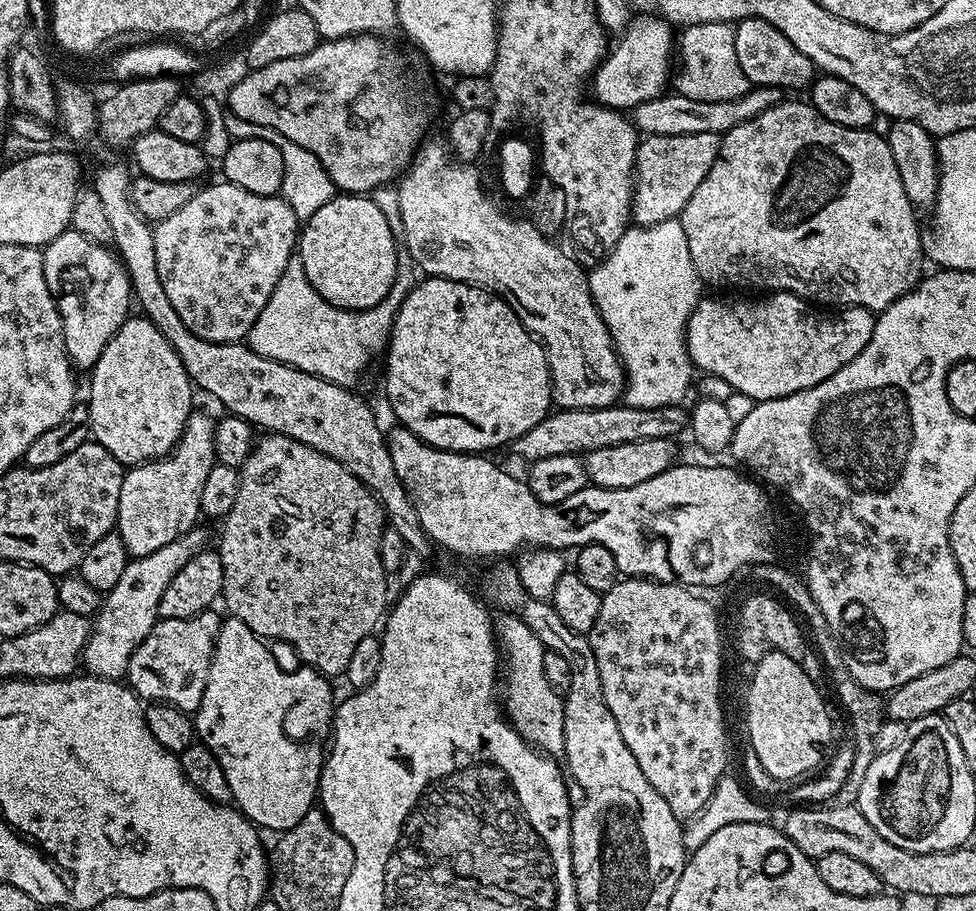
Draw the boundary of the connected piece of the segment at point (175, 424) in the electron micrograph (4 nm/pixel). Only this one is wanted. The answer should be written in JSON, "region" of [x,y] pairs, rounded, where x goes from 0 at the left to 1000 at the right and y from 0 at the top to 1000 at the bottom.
{"region":[[[147,345],[132,346],[131,350],[113,371],[109,384],[92,406],[94,418],[90,422],[91,468],[93,482],[103,487],[122,509],[138,512],[151,509],[153,505],[163,505],[179,492],[189,475],[193,458],[199,451],[197,430],[199,423],[194,417],[178,380],[170,375],[168,368]]]}

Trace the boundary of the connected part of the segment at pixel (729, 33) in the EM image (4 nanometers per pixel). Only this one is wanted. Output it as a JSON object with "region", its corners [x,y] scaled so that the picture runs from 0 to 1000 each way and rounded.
{"region":[[[706,26],[698,35],[701,36],[695,40],[695,74],[691,79],[691,97],[693,92],[696,104],[711,108],[711,112],[744,112],[766,101],[768,93],[760,72],[756,72],[756,55],[752,55],[754,32],[750,26]]]}

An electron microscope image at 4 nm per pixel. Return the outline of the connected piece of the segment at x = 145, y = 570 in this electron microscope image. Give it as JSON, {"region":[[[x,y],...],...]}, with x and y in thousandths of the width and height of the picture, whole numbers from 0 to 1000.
{"region":[[[208,578],[197,580],[186,586],[178,595],[170,595],[166,604],[158,604],[149,610],[132,614],[125,634],[121,634],[121,643],[109,652],[105,666],[96,677],[96,688],[86,710],[84,729],[93,741],[103,746],[122,748],[130,743],[133,722],[137,714],[154,696],[164,675],[162,661],[166,661],[166,652],[170,652],[170,643],[178,639],[178,630],[199,613],[199,608],[210,605],[213,588]]]}

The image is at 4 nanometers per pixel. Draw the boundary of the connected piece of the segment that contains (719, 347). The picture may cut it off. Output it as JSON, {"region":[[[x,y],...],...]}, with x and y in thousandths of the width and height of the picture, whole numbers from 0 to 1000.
{"region":[[[793,321],[780,325],[783,325],[780,329],[766,329],[763,334],[758,329],[725,329],[725,327],[718,327],[714,332],[713,338],[707,345],[703,366],[705,392],[709,394],[710,401],[718,409],[726,408],[727,411],[736,411],[736,415],[741,415],[744,419],[748,419],[751,430],[759,430],[762,434],[766,434],[774,441],[796,439],[802,435],[814,432],[818,428],[826,428],[830,424],[838,424],[838,419],[850,415],[850,411],[855,411],[860,404],[867,402],[867,397],[875,394],[887,380],[887,375],[891,375],[891,367],[895,367],[898,347],[890,338],[865,336],[857,341],[841,340],[839,337],[833,336],[829,330],[822,328],[822,326],[814,324],[811,321]]]}

